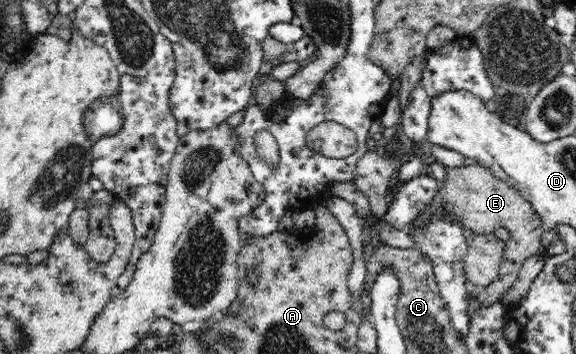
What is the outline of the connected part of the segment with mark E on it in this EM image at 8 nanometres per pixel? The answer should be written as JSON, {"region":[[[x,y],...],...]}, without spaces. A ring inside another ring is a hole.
{"region":[[[475,162],[463,167],[446,168],[445,180],[442,181],[435,200],[426,207],[426,211],[418,215],[412,223],[414,228],[425,228],[427,221],[438,214],[438,217],[452,216],[456,218],[467,234],[492,234],[495,229],[505,227],[510,231],[510,239],[504,242],[502,264],[499,275],[490,285],[475,292],[475,298],[481,306],[491,306],[500,301],[508,293],[511,285],[518,279],[526,258],[543,253],[542,222],[533,206],[510,184],[497,179],[490,169]]]}

